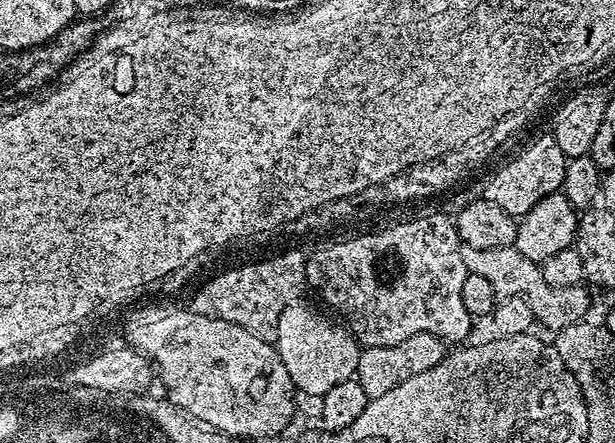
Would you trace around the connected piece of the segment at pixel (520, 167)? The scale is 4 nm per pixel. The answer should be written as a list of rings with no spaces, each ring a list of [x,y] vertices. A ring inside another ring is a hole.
[[[554,136],[539,137],[536,141],[529,142],[512,161],[505,162],[488,179],[482,196],[489,203],[497,203],[497,207],[501,207],[501,211],[509,216],[516,219],[524,217],[529,211],[533,211],[534,205],[562,190],[568,160],[561,147],[557,147]]]

